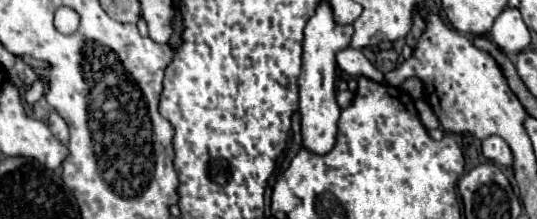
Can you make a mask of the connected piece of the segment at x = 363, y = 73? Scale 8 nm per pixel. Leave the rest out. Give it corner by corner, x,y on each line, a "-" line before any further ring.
348,47
348,49
344,49
344,51
340,51
340,53
336,55
336,61
338,61
338,67
340,67
342,71
346,71
348,75
352,75
352,77
370,77
372,81
378,81
378,83
386,85
384,73
378,71
378,69
362,55
360,49

